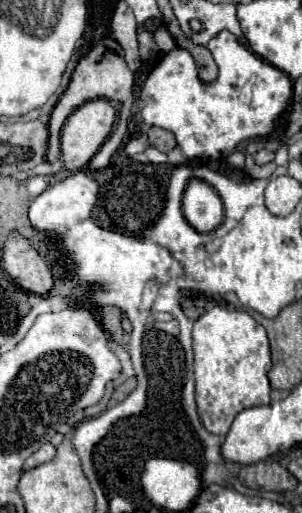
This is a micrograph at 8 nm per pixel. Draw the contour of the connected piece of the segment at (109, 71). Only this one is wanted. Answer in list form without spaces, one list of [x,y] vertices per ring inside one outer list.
[[[92,49],[84,59],[80,59],[80,63],[76,65],[76,71],[72,75],[72,81],[66,89],[66,93],[62,95],[62,99],[56,103],[52,115],[50,115],[50,123],[48,123],[48,131],[50,131],[50,147],[46,153],[46,159],[50,163],[56,163],[60,159],[60,131],[64,121],[68,119],[68,115],[80,107],[86,101],[92,101],[96,97],[108,99],[108,101],[118,101],[118,103],[134,103],[134,73],[126,67],[126,61],[120,53],[116,53],[114,49],[106,49],[102,59],[96,59],[96,49]]]

